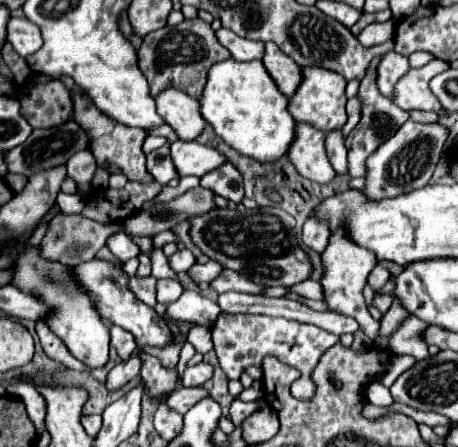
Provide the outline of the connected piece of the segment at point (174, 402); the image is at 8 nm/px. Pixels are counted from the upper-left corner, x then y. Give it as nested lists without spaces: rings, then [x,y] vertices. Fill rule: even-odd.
[[[179,388],[175,392],[171,392],[167,398],[165,398],[165,404],[179,412],[181,416],[195,404],[199,402],[199,398],[205,398],[209,392],[205,388]]]

